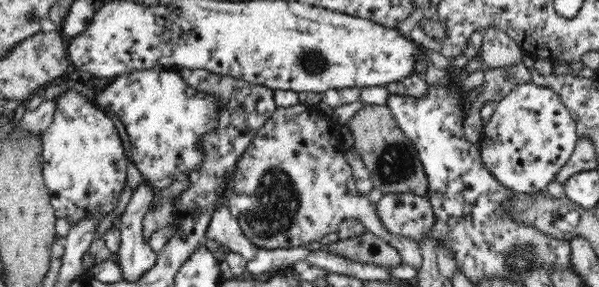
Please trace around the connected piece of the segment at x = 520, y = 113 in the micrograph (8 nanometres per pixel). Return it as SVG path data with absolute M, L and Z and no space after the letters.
M533 83L520 84L498 101L491 118L487 120L484 134L478 140L479 155L485 168L491 171L504 187L516 193L544 193L549 182L556 180L563 166L571 158L579 139L575 121L559 98L558 92Z

